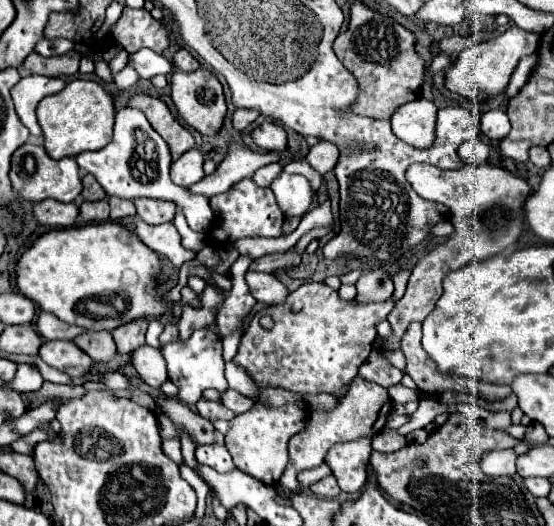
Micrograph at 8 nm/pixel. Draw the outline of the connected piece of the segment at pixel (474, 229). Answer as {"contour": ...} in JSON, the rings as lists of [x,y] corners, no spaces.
{"contour":[[[489,162],[481,166],[465,164],[461,170],[439,170],[429,164],[413,164],[407,168],[407,182],[421,198],[441,202],[451,210],[451,224],[455,226],[455,232],[445,244],[425,254],[413,268],[405,296],[387,316],[393,326],[393,336],[387,338],[389,348],[399,346],[401,336],[413,320],[425,320],[425,316],[435,308],[435,302],[443,294],[441,282],[451,270],[475,260],[485,260],[517,242],[525,226],[523,202],[531,194],[531,188],[523,178],[517,178],[509,170]]]}

